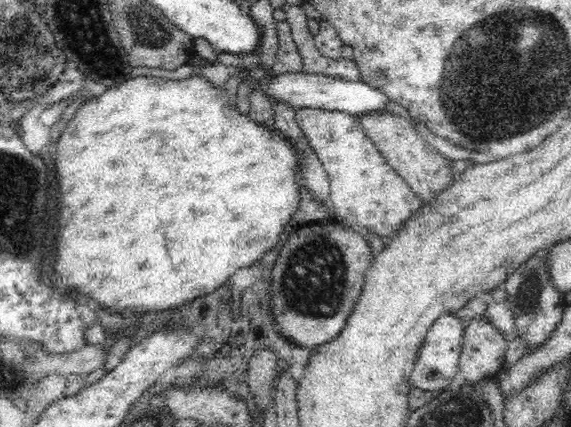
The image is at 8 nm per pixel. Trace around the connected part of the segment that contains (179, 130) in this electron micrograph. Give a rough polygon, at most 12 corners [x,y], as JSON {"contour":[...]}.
{"contour":[[201,74],[57,141],[57,274],[109,315],[259,262],[299,151]]}

